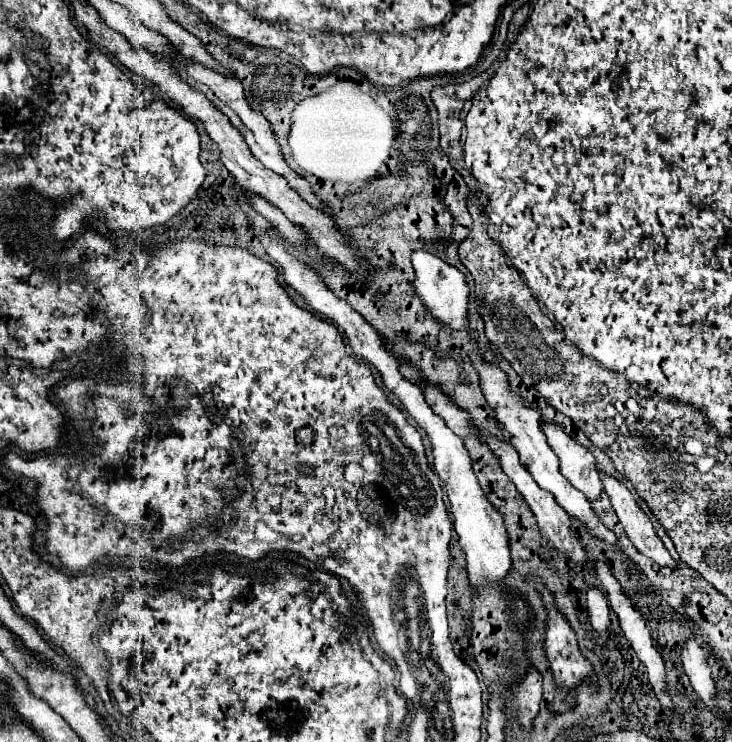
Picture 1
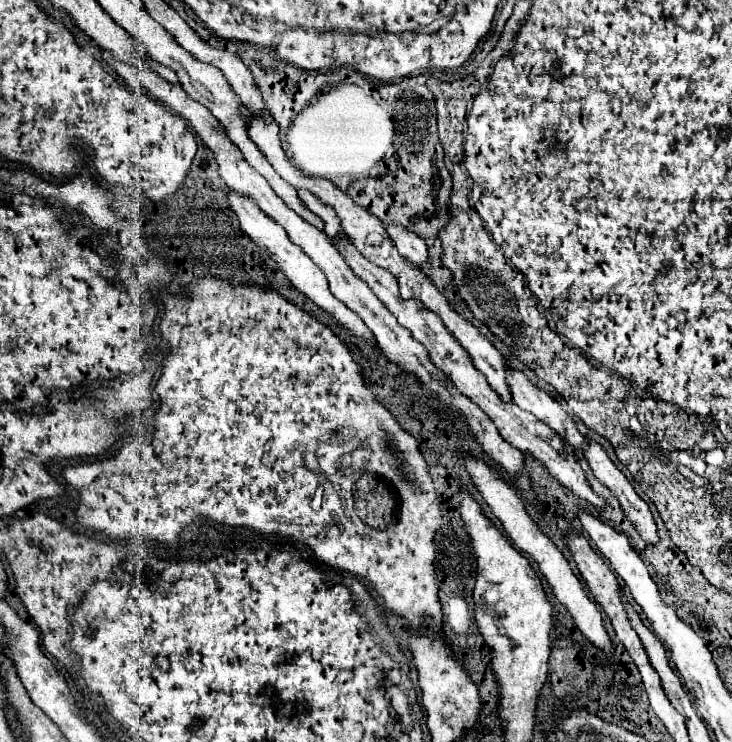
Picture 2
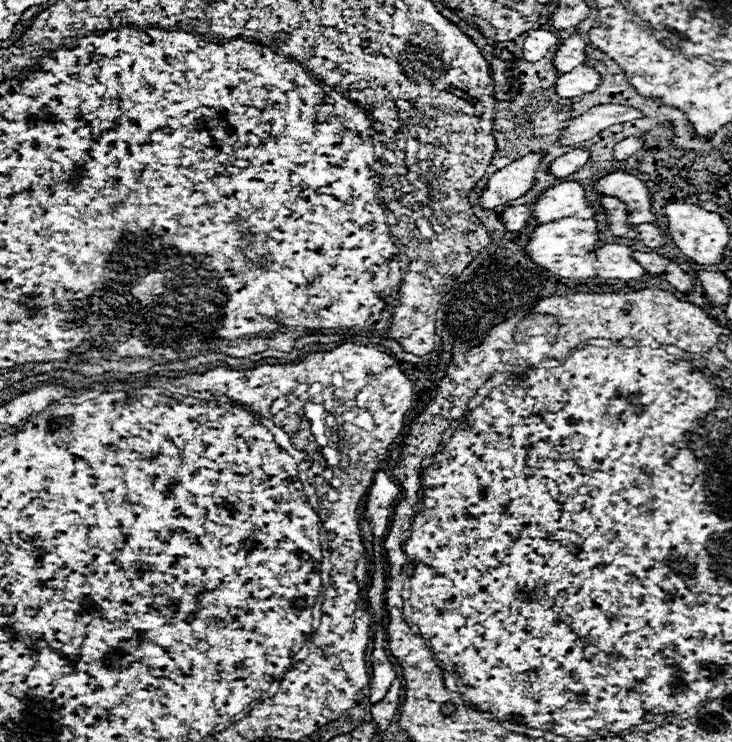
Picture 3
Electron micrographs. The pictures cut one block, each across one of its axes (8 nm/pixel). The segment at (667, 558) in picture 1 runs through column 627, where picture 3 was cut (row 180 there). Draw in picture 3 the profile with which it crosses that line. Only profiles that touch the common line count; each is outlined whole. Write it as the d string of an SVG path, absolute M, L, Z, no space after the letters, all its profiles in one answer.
M540 152L524 156L508 164L506 168L494 172L486 182L486 188L482 190L478 204L484 210L490 210L496 206L504 206L506 202L516 200L524 192L528 192L534 184L534 172L538 170L540 156L542 156Z

